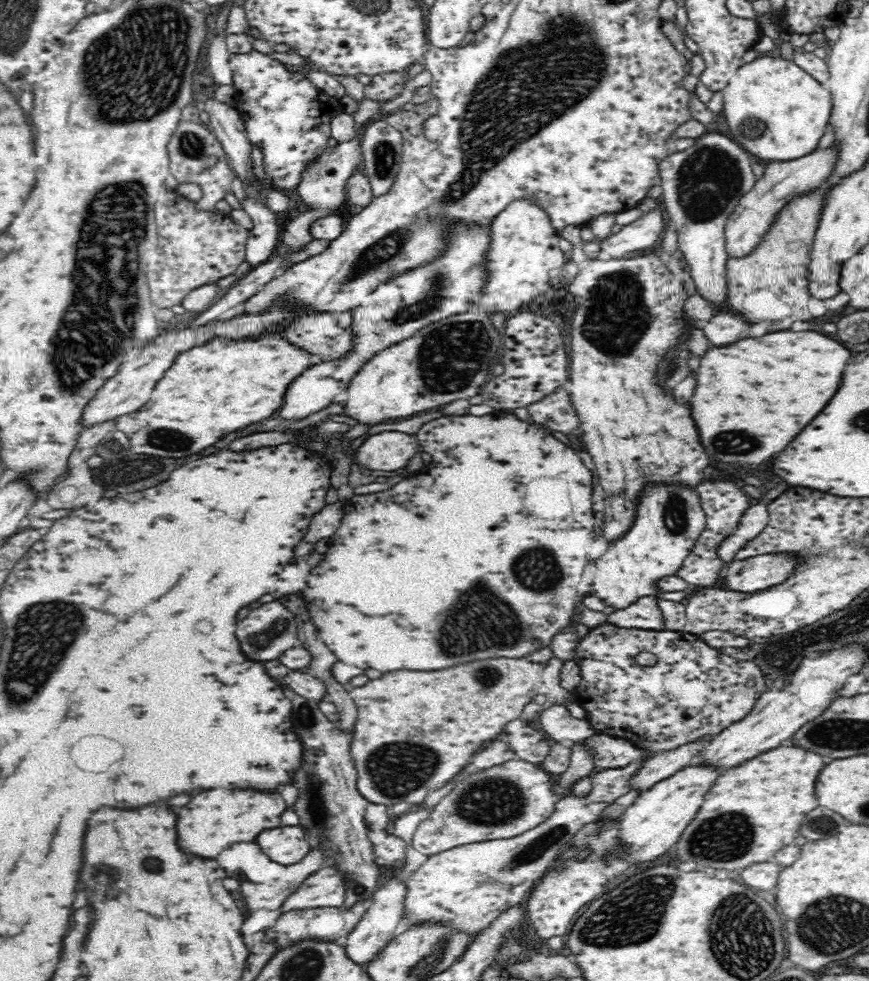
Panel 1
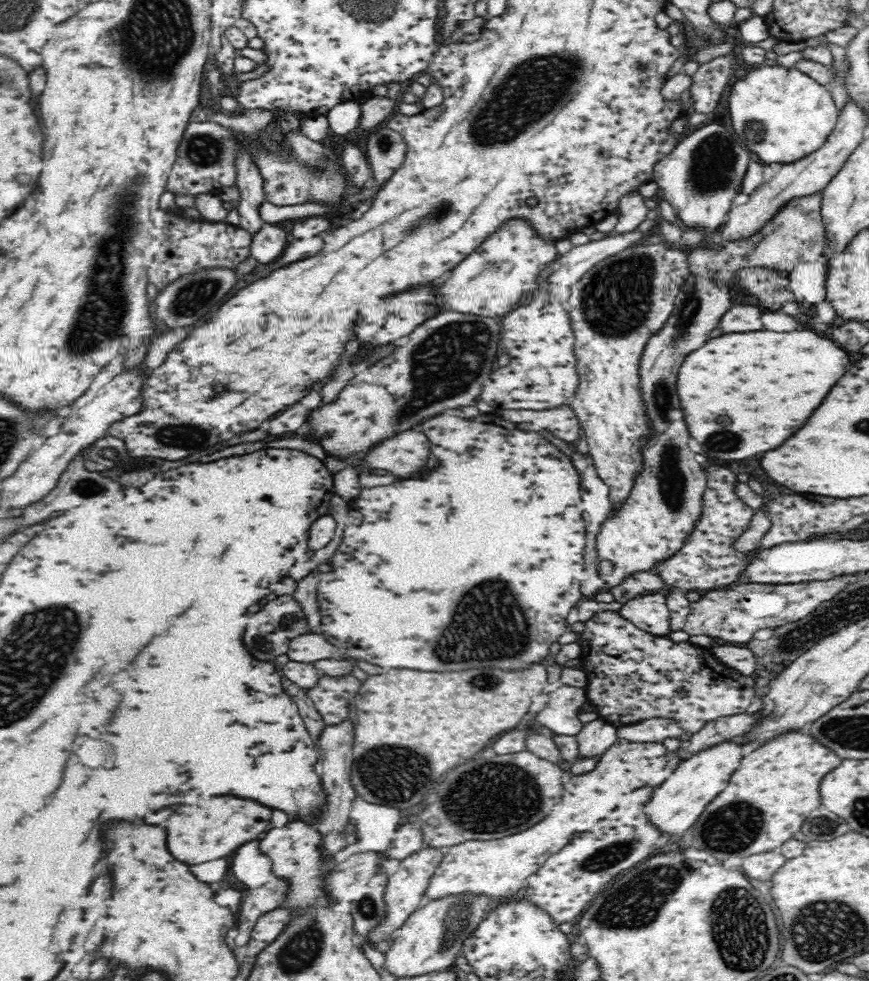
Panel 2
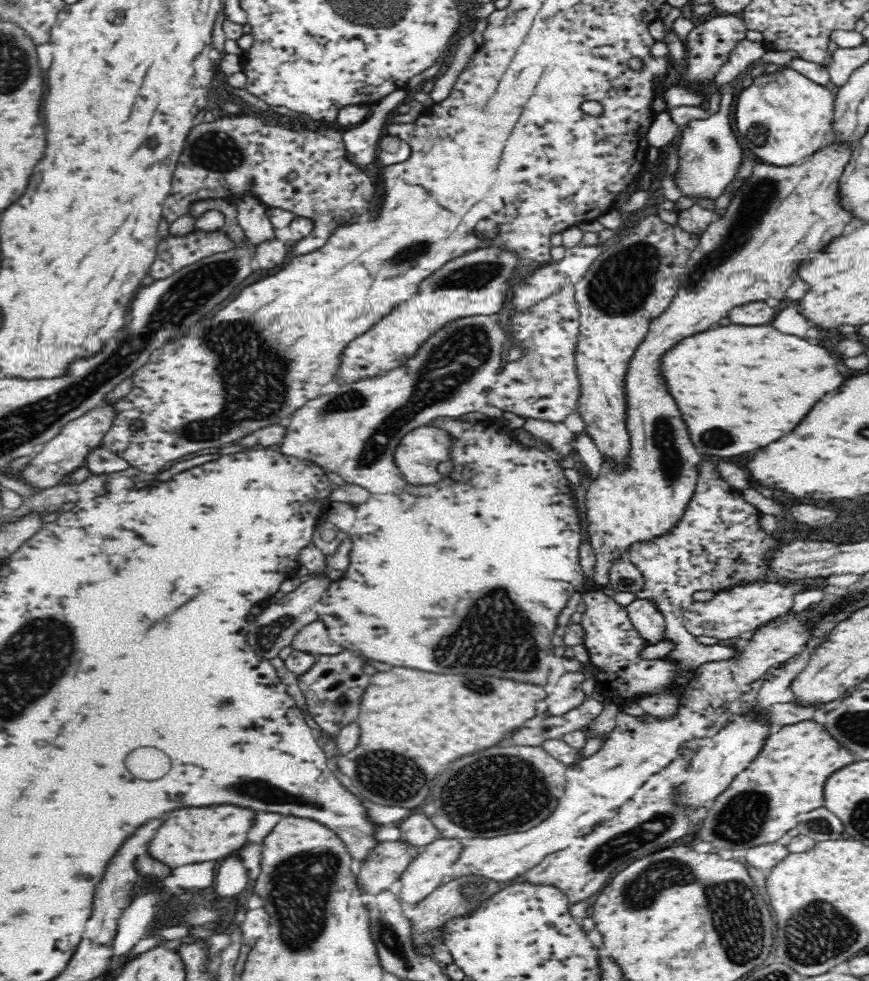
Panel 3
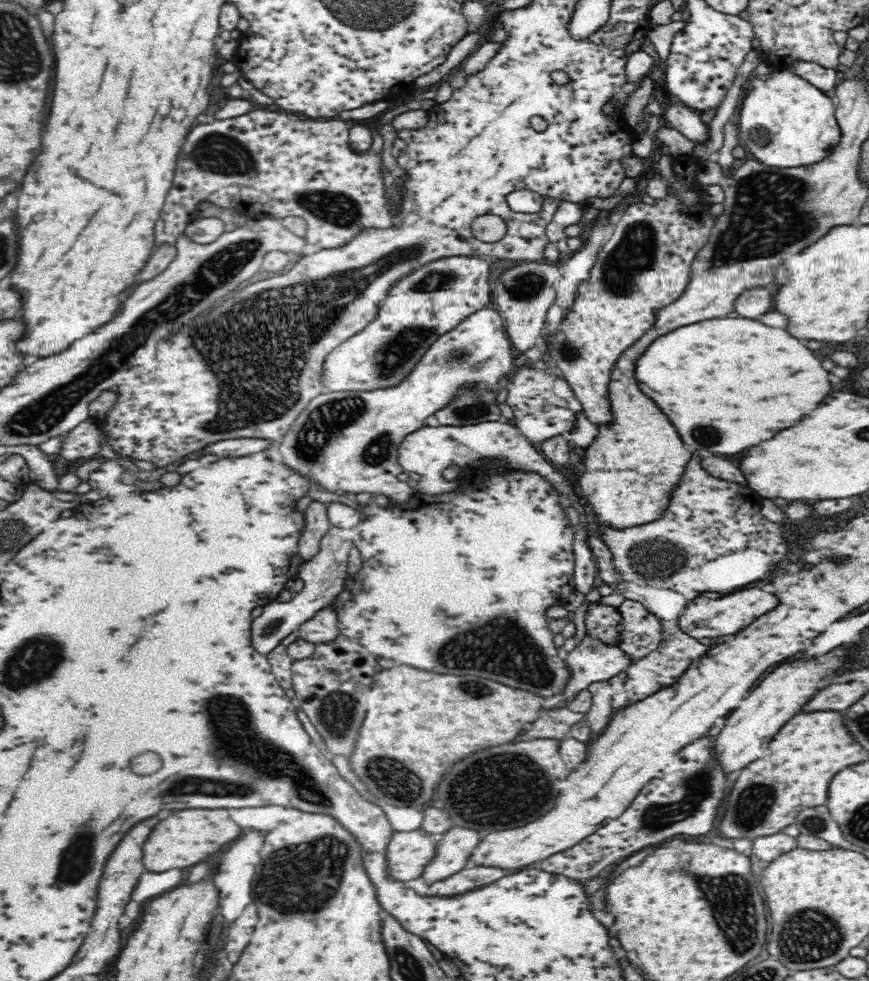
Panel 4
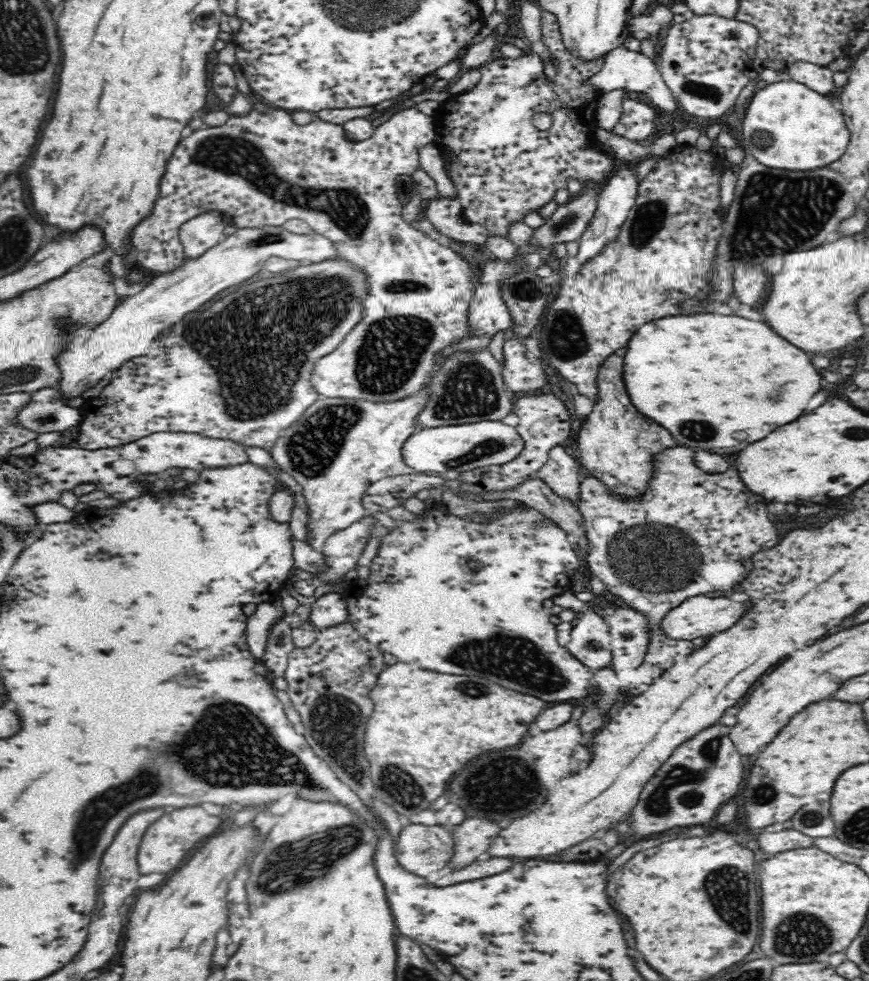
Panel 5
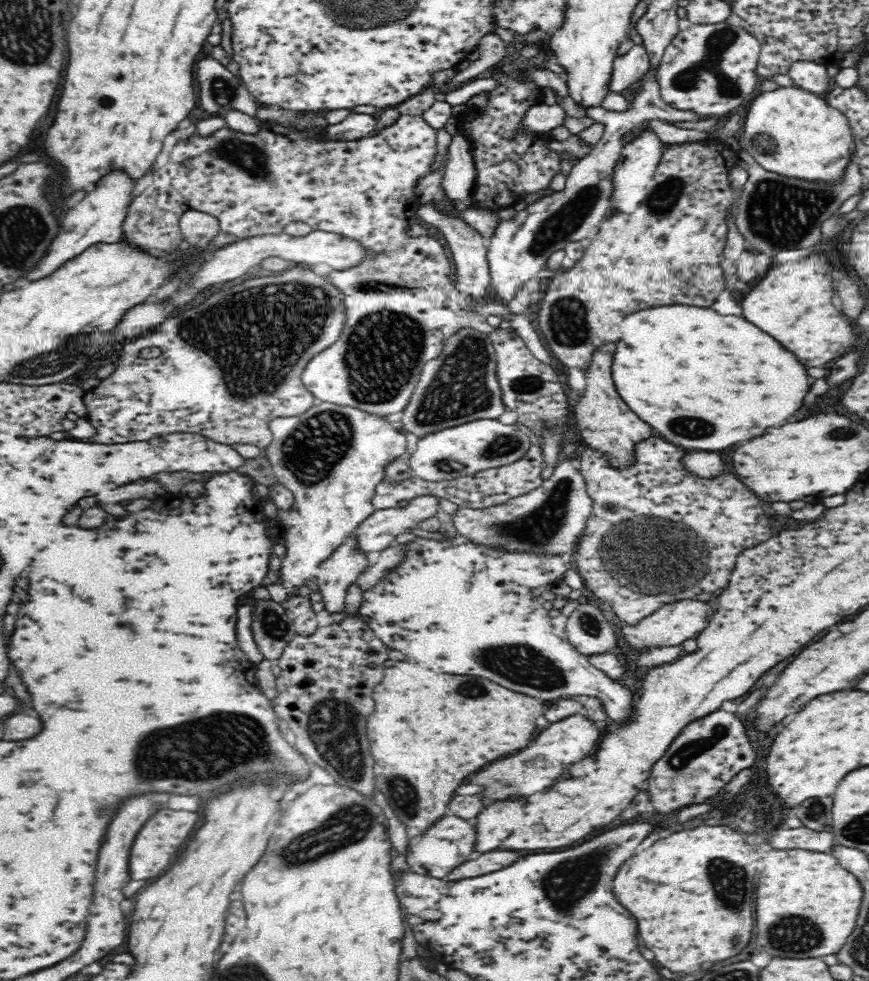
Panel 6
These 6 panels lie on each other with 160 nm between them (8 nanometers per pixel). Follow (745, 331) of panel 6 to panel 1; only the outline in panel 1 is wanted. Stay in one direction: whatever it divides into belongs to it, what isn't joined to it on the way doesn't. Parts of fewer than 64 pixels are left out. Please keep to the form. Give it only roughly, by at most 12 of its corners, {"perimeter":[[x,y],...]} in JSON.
{"perimeter":[[818,332],[714,346],[690,398],[716,462],[762,464],[830,402]]}

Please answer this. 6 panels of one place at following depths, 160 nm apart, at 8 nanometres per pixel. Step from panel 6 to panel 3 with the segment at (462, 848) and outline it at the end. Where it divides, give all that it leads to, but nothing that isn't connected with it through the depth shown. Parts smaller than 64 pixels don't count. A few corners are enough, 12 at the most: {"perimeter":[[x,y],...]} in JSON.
{"perimeter":[[380,842],[362,864],[365,897],[386,889],[399,897],[402,873],[420,848]]}

